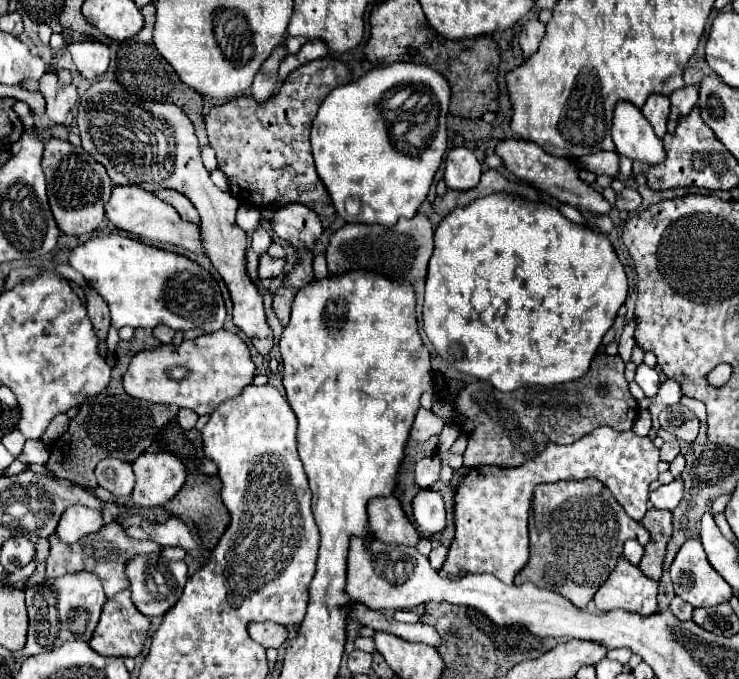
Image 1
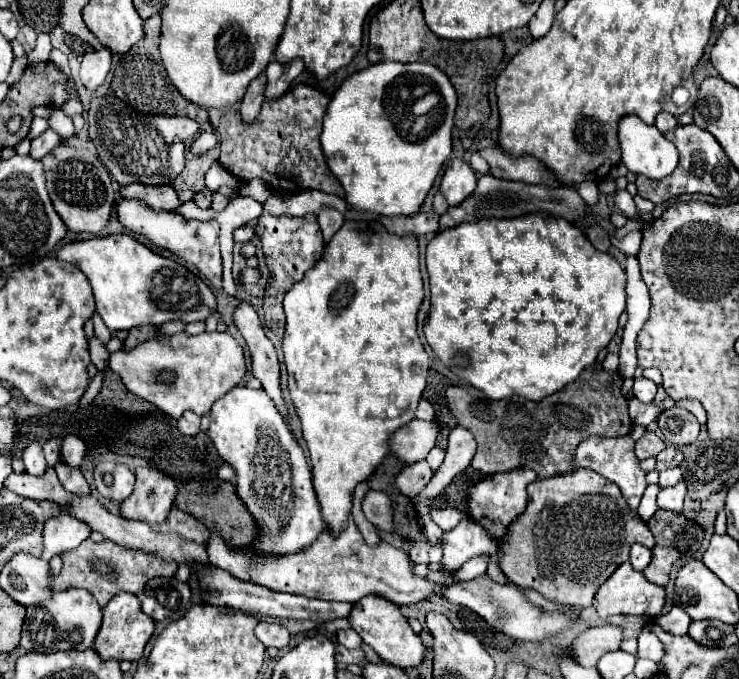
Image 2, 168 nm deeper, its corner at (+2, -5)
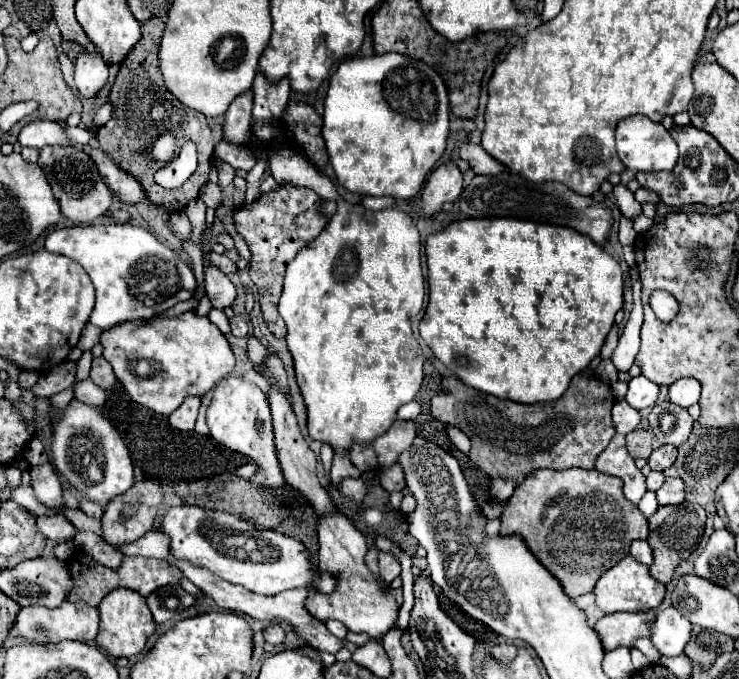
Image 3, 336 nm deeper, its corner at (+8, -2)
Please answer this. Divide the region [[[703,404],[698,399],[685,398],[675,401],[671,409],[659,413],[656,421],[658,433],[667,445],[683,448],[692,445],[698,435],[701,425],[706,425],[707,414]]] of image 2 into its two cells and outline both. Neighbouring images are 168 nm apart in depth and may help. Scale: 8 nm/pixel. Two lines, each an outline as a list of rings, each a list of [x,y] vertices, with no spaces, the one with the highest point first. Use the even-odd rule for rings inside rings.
[[[685,398],[685,399],[678,399],[675,401],[675,406],[679,407],[680,409],[687,409],[691,411],[697,420],[699,421],[700,426],[706,425],[707,414],[705,408],[702,406],[703,404],[698,399],[693,398]]]
[[[677,406],[671,409],[664,409],[656,418],[659,425],[658,433],[667,445],[683,448],[692,445],[700,430],[697,417],[687,409],[680,409]]]

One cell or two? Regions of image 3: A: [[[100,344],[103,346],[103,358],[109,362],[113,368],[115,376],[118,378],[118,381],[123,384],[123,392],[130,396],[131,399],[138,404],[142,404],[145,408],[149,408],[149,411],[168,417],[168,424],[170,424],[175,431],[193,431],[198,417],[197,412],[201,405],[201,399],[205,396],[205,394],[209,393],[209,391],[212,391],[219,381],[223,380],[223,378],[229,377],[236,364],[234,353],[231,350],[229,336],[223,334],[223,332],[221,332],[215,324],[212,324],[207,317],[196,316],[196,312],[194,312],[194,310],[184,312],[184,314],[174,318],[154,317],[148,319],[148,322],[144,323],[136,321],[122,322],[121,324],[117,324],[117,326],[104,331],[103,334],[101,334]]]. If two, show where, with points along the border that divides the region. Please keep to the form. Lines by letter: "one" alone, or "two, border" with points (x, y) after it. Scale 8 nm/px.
A: two, border (200, 399), (196, 396), (187, 397), (168, 417)

